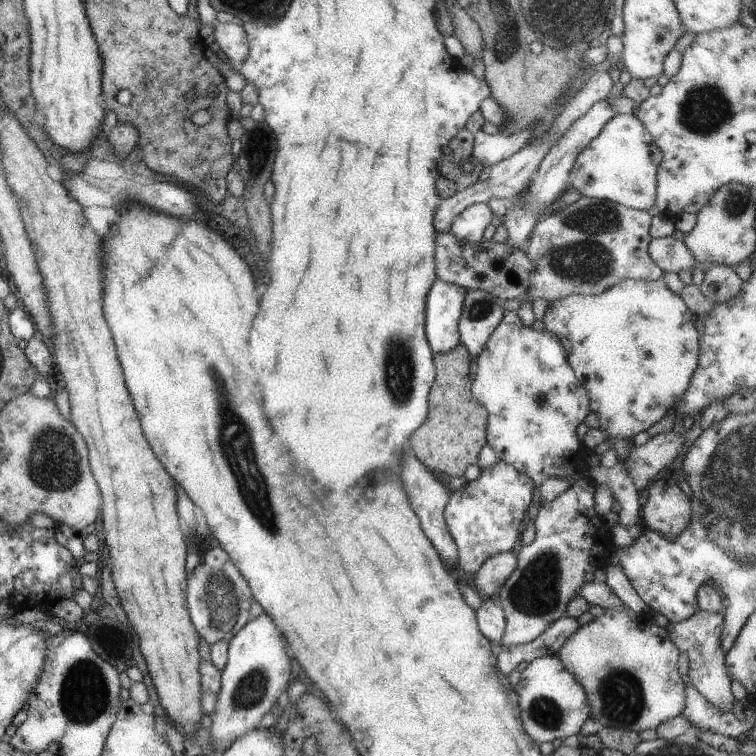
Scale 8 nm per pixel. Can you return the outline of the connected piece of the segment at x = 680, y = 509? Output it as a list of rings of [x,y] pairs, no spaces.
[[[675,474],[649,487],[640,525],[662,534],[679,536],[691,520],[690,500],[677,486]]]

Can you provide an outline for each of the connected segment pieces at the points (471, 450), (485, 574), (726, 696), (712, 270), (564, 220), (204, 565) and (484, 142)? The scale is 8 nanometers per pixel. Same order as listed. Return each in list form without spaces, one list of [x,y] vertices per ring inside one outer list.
[[[457,344],[443,354],[432,354],[435,378],[427,396],[427,416],[409,435],[406,448],[430,471],[455,478],[477,462],[479,450],[486,444],[487,411],[471,394],[471,356]]]
[[[513,550],[489,556],[473,575],[479,596],[482,598],[496,597],[496,592],[507,580],[507,576],[513,572],[516,562],[516,553]]]
[[[698,608],[689,618],[667,624],[666,630],[669,634],[670,642],[677,646],[677,650],[680,653],[687,654],[689,660],[687,675],[691,685],[715,708],[729,712],[734,698],[731,690],[729,690],[731,679],[728,677],[723,650],[721,650],[720,632],[723,617],[723,611],[707,612]]]
[[[715,264],[706,266],[704,270],[703,280],[699,284],[701,294],[713,302],[713,304],[721,304],[731,300],[739,288],[741,288],[742,280],[732,267],[724,264]]]
[[[581,197],[557,212],[548,212],[535,223],[527,258],[533,266],[529,274],[529,288],[516,310],[521,324],[533,324],[531,304],[537,298],[548,303],[569,294],[596,295],[616,282],[627,279],[655,280],[664,272],[651,262],[647,246],[650,216],[647,211],[631,209],[609,202]]]
[[[220,547],[209,548],[199,555],[199,564],[187,575],[186,604],[191,624],[205,644],[229,642],[248,621],[248,610],[254,601],[247,582],[231,558]]]
[[[527,126],[525,130],[519,130],[511,136],[498,132],[486,134],[479,130],[474,134],[473,146],[470,155],[473,156],[473,164],[480,164],[483,169],[488,169],[496,162],[511,156],[520,148],[523,148],[533,134],[533,126]]]

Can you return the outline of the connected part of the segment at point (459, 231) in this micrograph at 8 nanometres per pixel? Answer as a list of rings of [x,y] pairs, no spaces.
[[[486,203],[470,204],[451,220],[449,232],[457,240],[467,240],[475,244],[483,239],[483,231],[490,226],[492,217],[493,214]]]

